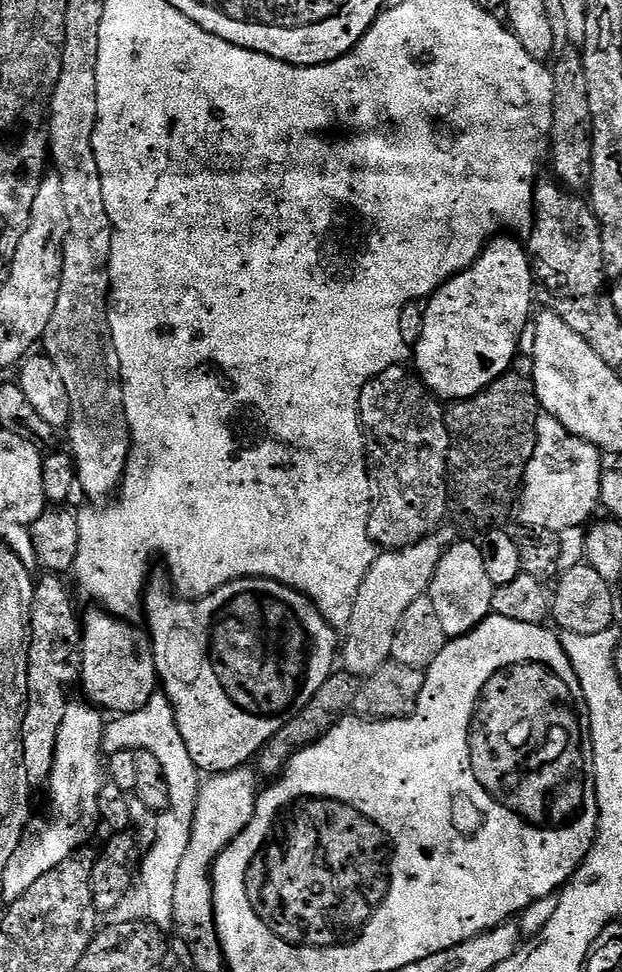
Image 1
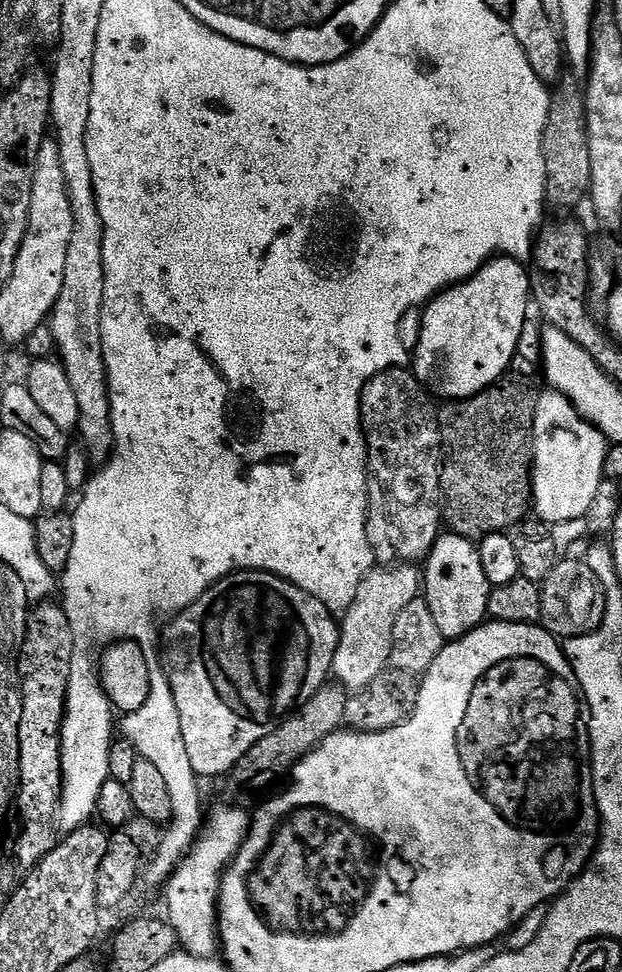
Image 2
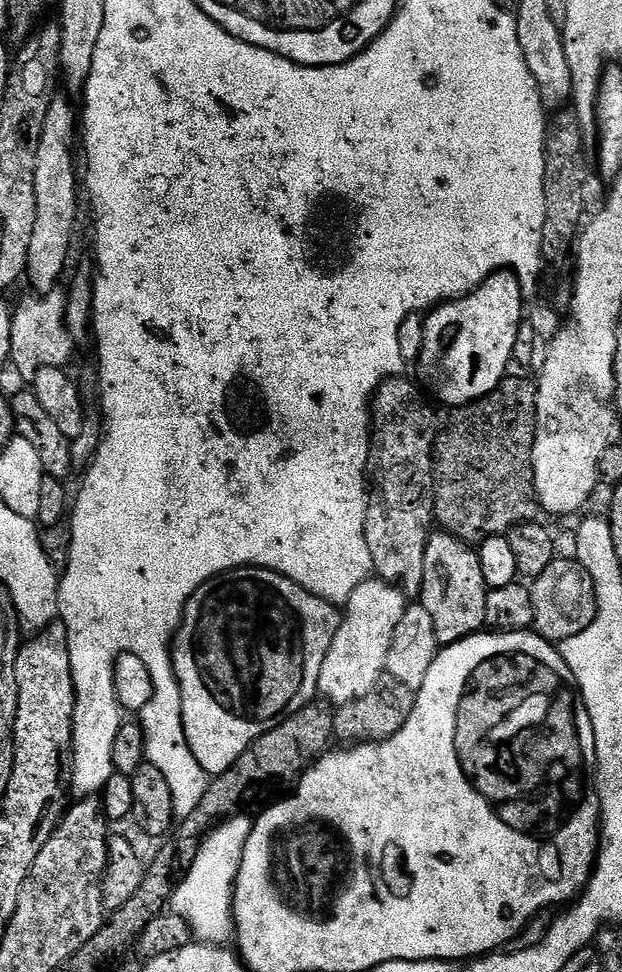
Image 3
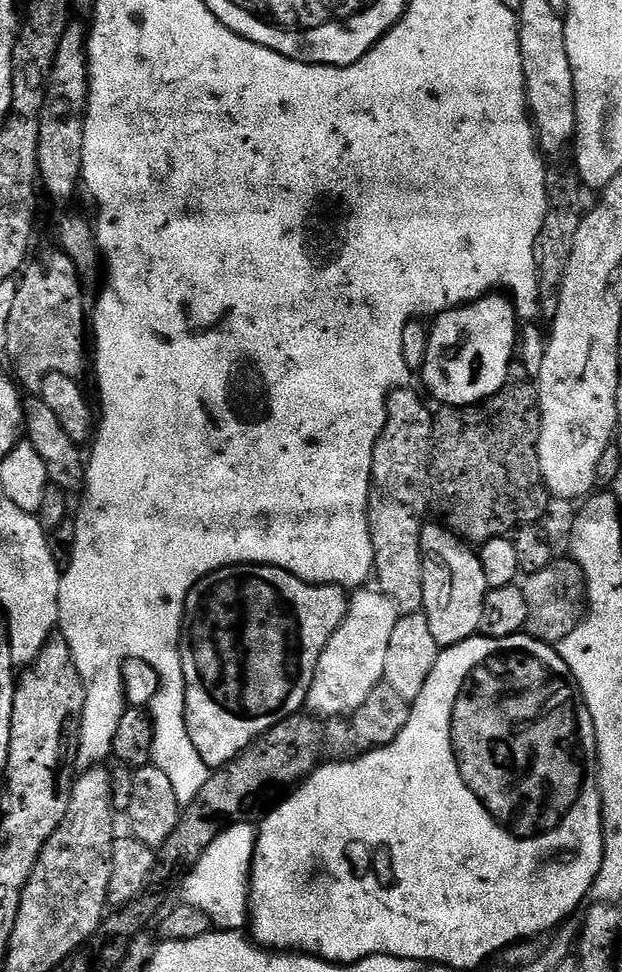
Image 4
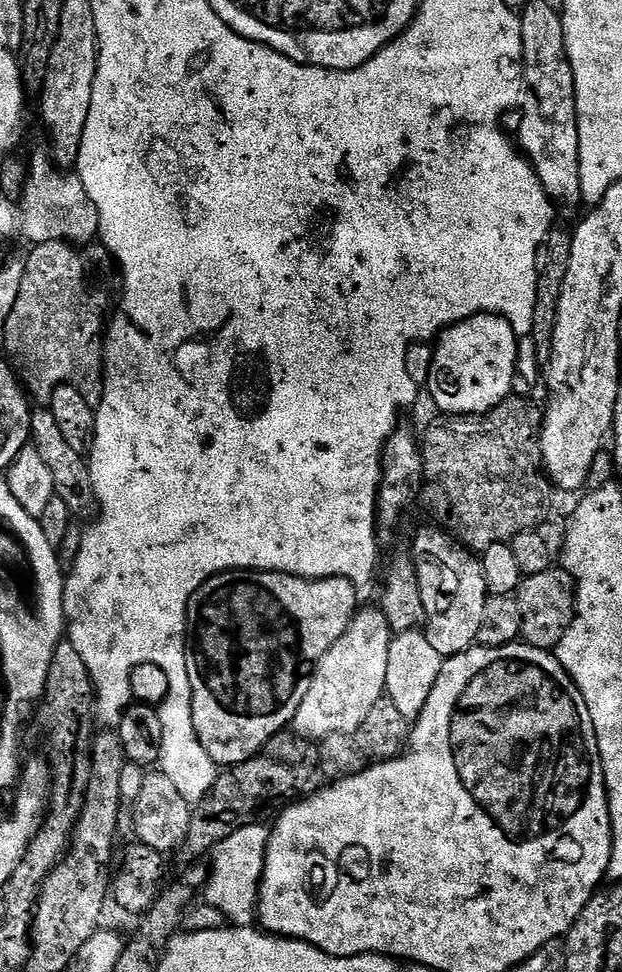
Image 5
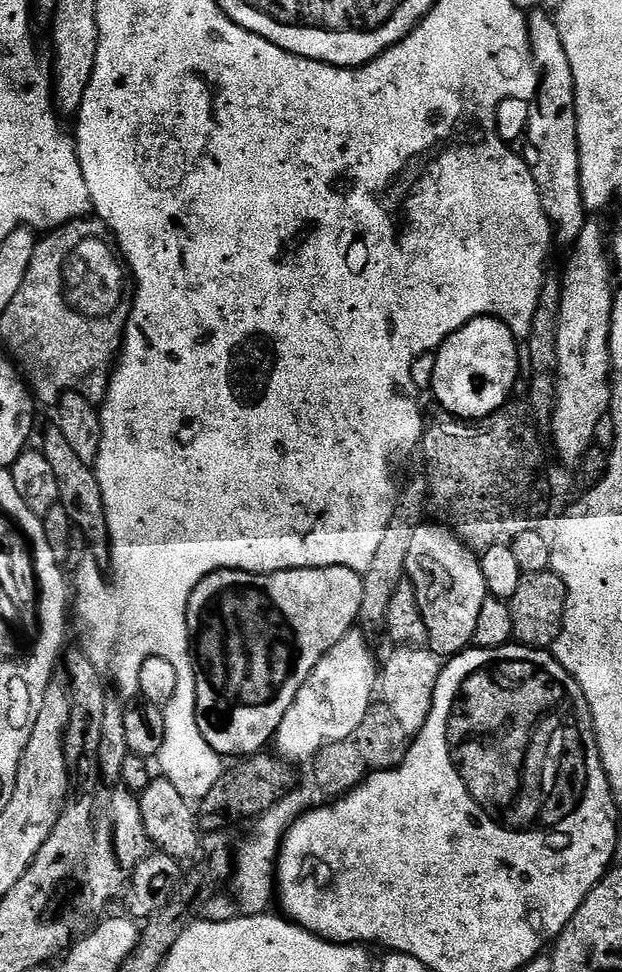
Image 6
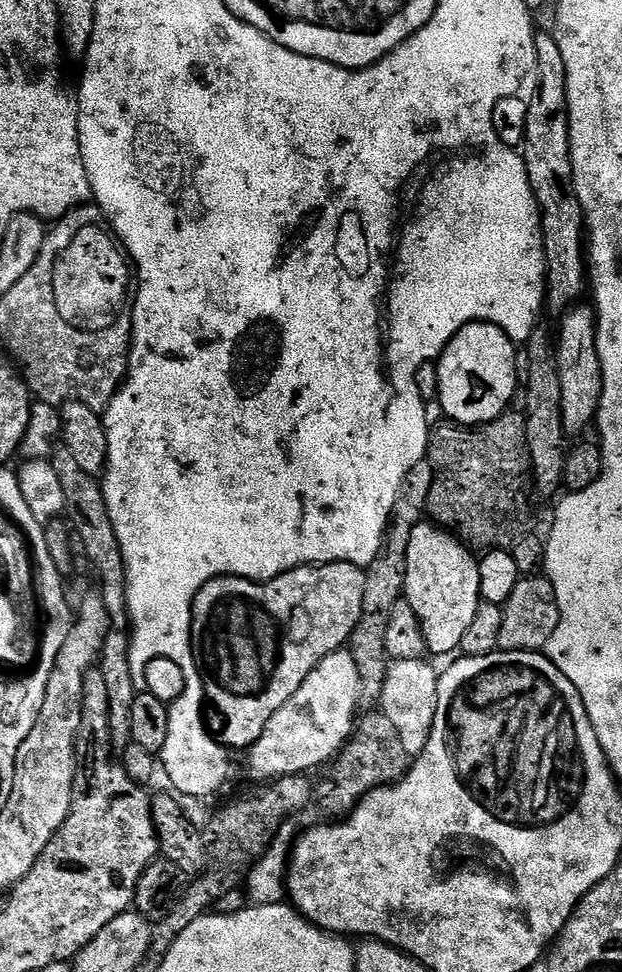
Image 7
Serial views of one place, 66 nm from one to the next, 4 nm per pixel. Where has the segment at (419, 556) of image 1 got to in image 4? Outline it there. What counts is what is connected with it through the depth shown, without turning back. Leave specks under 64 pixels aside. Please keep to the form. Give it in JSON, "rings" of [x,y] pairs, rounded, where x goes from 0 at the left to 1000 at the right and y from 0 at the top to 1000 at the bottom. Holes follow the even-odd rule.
{"rings":[[[592,607],[574,608],[561,616],[559,631],[550,644],[537,648],[524,669],[518,669],[518,677],[511,677],[492,725],[503,738],[564,738],[582,722],[595,718],[598,711],[613,707],[621,689],[621,669],[627,665],[627,652],[633,652],[640,631],[633,619],[621,616],[609,607],[585,608]]]}

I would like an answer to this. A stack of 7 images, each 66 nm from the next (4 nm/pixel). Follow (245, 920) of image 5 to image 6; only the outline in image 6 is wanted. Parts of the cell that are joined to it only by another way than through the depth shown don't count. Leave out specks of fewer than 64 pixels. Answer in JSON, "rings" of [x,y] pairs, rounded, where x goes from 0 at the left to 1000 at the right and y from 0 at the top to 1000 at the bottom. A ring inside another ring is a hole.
{"rings":[[[471,813],[463,818],[455,819],[449,827],[426,835],[423,840],[410,845],[412,853],[400,858],[392,864],[392,869],[384,869],[383,876],[376,881],[376,896],[370,901],[371,921],[376,923],[384,934],[384,941],[387,942],[421,942],[432,937],[431,934],[441,930],[441,919],[445,917],[444,913],[444,885],[450,882],[450,868],[457,865],[457,860],[463,857],[463,852],[476,843],[487,840],[490,835],[497,834],[498,826],[495,827],[495,819],[481,813]]]}

